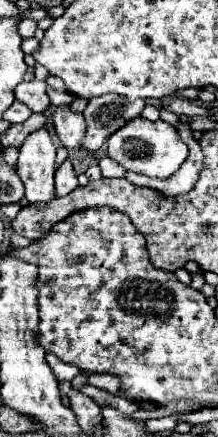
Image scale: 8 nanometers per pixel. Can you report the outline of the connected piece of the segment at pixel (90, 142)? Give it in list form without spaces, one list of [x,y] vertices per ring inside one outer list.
[[[114,94],[90,100],[84,110],[86,134],[82,140],[82,148],[86,152],[96,152],[106,142],[106,138],[110,138],[118,128],[128,124],[132,118],[140,116],[144,104],[144,100],[130,100]]]

